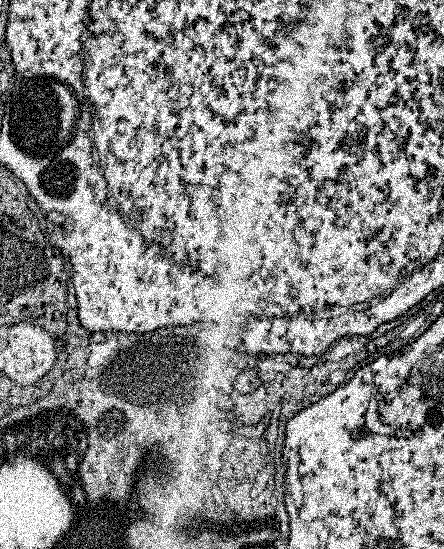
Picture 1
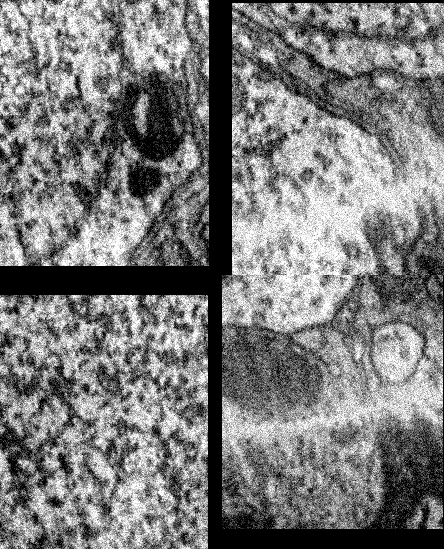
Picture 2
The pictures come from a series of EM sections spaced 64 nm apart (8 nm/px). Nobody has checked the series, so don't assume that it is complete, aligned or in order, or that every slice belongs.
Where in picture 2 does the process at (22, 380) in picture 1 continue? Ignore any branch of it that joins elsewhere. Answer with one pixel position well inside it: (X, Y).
(397, 347)

